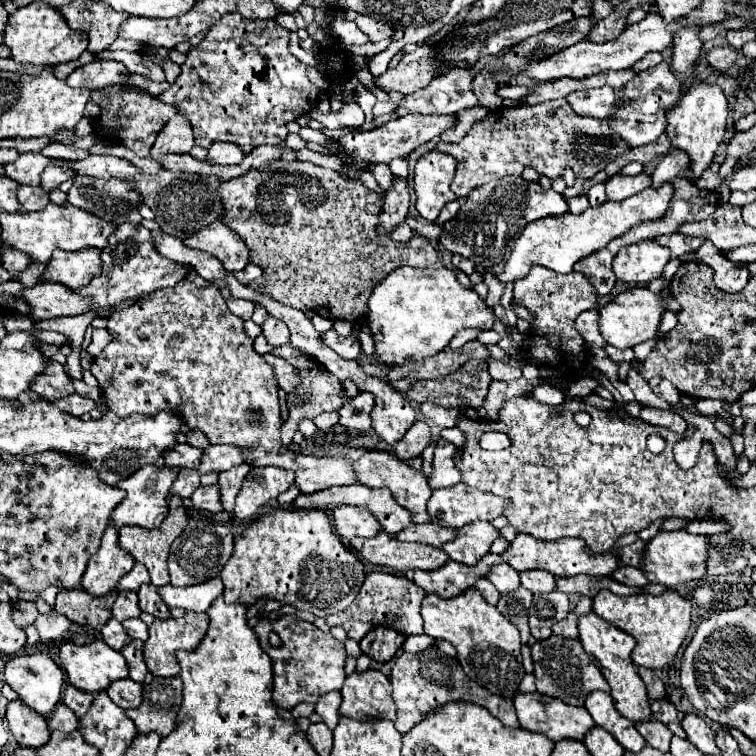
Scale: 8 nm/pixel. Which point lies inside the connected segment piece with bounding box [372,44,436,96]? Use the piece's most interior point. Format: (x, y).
(414, 72)

